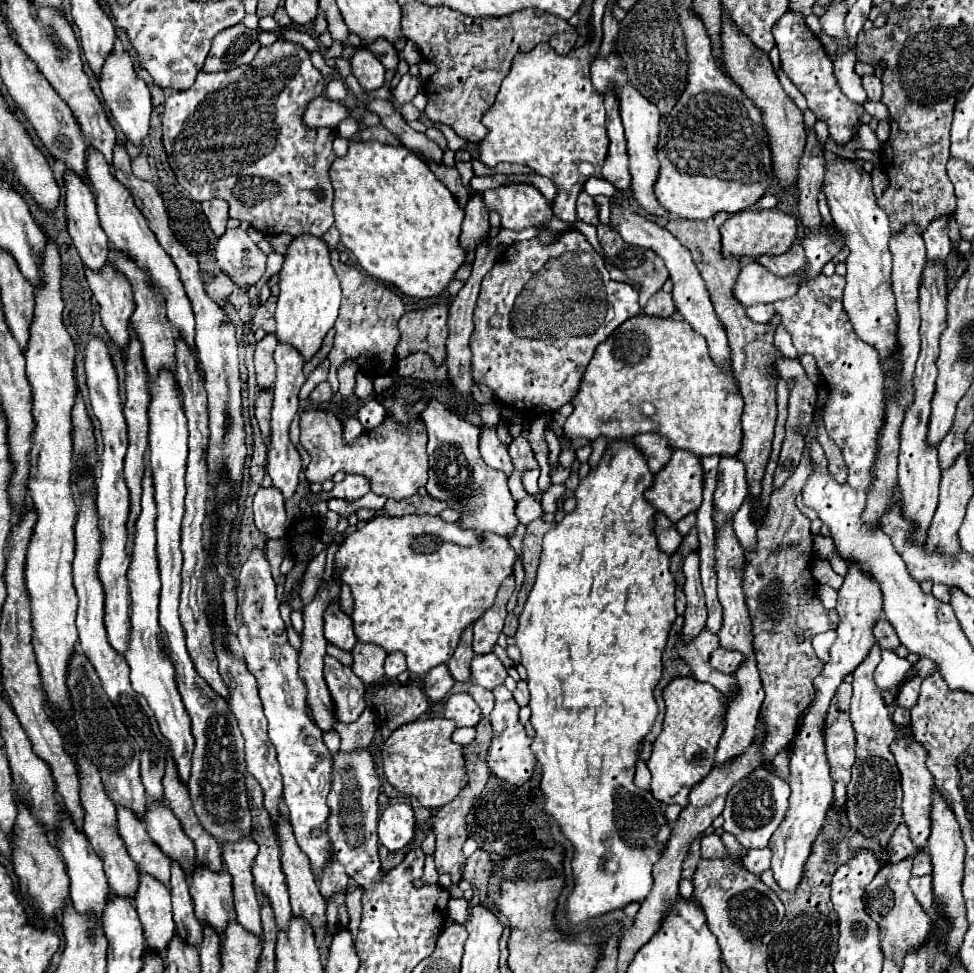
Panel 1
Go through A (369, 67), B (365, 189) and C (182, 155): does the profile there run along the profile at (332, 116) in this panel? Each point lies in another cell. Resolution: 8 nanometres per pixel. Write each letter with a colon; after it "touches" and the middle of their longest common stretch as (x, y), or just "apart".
A: apart
B: apart
C: touches (310, 126)

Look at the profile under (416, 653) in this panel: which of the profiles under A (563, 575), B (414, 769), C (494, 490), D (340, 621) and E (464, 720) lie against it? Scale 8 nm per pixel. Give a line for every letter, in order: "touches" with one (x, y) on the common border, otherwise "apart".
A: apart
B: apart
C: touches (483, 532)
D: touches (353, 629)
E: apart

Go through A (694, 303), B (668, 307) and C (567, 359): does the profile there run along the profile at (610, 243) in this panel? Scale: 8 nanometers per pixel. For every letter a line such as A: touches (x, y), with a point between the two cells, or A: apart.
A: touches (641, 246)
B: touches (649, 299)
C: touches (638, 302)

